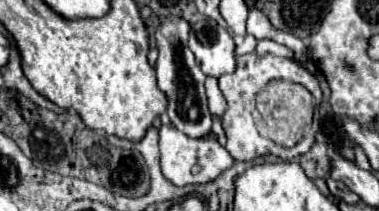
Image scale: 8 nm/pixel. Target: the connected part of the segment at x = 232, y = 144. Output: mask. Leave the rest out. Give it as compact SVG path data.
M247 54L247 56L239 56L237 58L237 70L233 74L221 76L219 78L219 88L227 100L227 112L223 116L223 126L227 132L227 152L233 156L233 160L255 160L257 156L279 156L283 160L291 160L295 156L305 154L313 144L315 144L315 130L307 132L307 136L303 136L303 140L299 140L299 144L295 144L295 148L279 148L279 144L271 144L271 140L263 140L255 128L253 122L253 108L255 108L255 96L257 92L261 92L267 82L272 80L287 80L295 83L303 84L309 92L321 92L319 82L315 80L315 76L311 72L307 72L301 64L294 59L282 58L273 54L267 54L263 58L257 58L255 54Z

